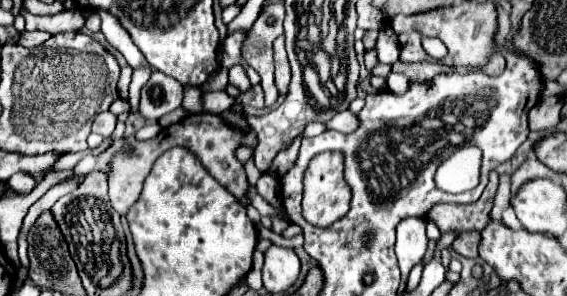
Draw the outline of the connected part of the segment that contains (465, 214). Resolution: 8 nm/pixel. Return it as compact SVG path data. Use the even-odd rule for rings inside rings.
M493 170L489 174L489 184L483 190L483 196L473 204L435 204L429 212L429 220L433 220L441 232L455 230L457 234L463 230L483 230L489 224L489 212L493 208L493 196L499 184L499 176Z

